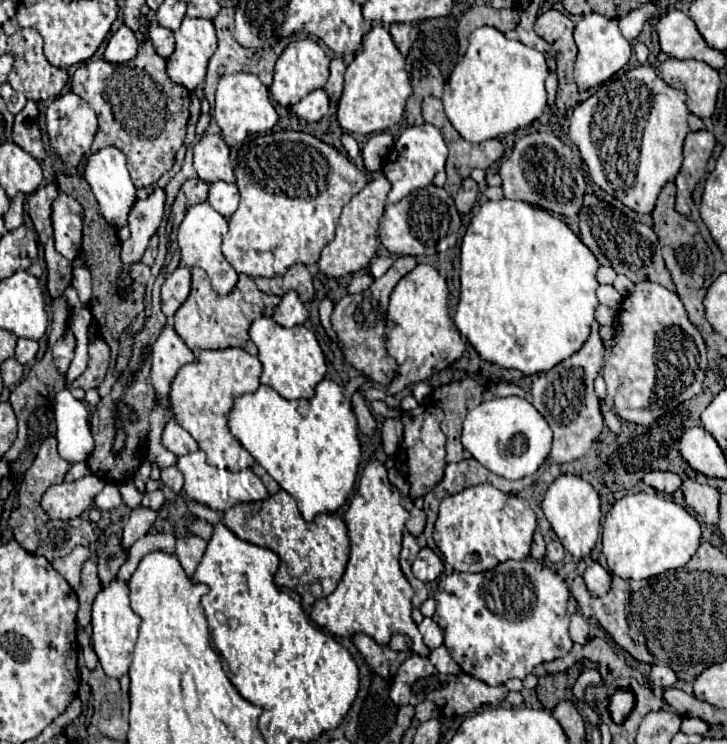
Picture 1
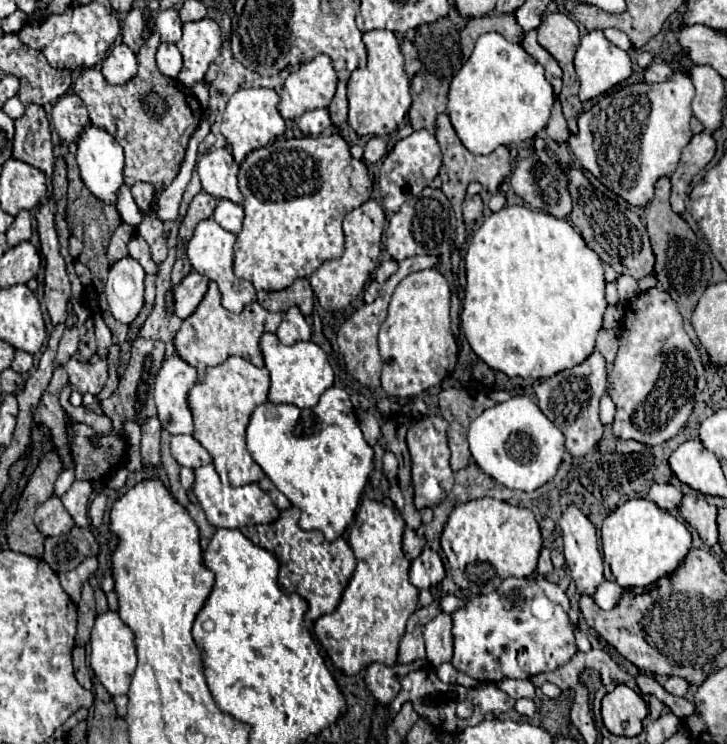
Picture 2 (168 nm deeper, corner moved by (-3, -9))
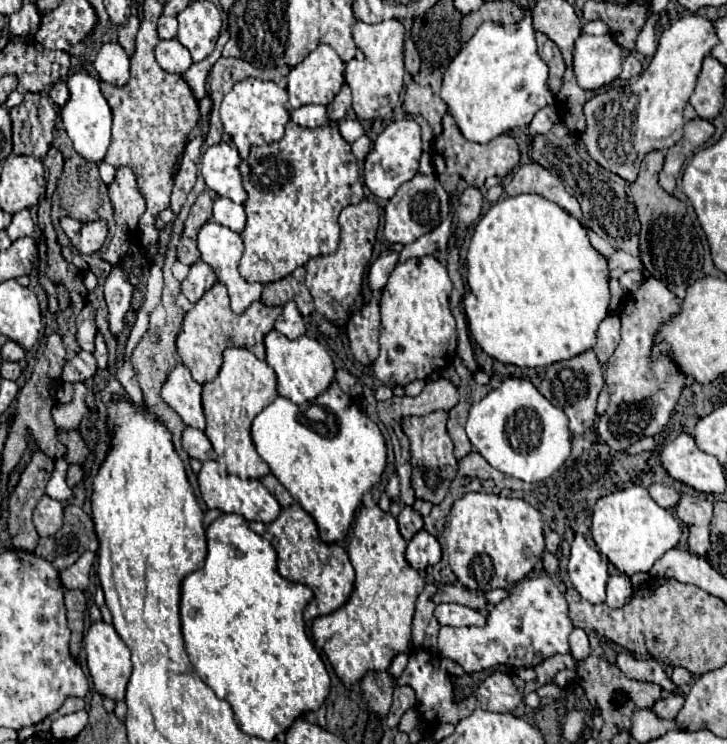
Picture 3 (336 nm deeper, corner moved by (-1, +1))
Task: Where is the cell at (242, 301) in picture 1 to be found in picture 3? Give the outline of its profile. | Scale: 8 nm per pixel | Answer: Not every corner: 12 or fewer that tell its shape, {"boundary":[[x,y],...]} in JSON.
{"boundary":[[218,282],[184,316],[178,354],[198,384],[218,376],[224,348],[266,356],[280,306],[230,310]]}

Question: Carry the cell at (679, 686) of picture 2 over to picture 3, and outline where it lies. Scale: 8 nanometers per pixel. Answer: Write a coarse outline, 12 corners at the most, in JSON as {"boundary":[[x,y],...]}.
{"boundary":[[686,668],[672,670],[672,682],[680,688],[692,682]]}

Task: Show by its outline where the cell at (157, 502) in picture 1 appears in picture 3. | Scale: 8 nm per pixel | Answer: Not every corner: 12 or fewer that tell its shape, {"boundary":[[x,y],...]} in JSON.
{"boundary":[[178,364],[162,398],[190,428],[204,430],[202,386]]}

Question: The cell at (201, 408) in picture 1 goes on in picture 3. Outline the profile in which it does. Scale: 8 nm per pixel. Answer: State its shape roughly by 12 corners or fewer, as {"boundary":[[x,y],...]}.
{"boundary":[[226,348],[204,384],[206,436],[228,476],[262,480],[250,426],[278,396],[276,372]]}

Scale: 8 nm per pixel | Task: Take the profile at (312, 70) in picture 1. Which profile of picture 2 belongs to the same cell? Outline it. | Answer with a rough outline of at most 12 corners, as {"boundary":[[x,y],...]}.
{"boundary":[[320,54],[300,64],[280,92],[284,120],[326,108],[336,72]]}

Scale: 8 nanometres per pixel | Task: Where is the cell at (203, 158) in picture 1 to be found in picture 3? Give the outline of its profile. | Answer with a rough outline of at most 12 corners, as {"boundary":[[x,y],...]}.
{"boundary":[[216,144],[202,156],[206,186],[236,204],[248,198],[238,150]]}

